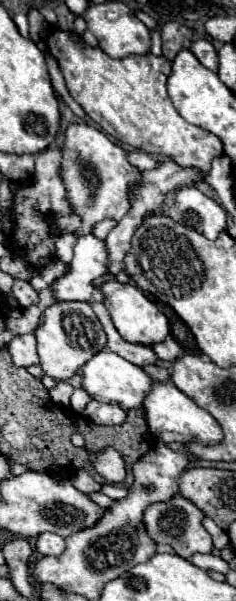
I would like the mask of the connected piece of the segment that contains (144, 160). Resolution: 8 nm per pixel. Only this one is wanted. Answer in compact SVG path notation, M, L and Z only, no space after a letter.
M132 150L130 156L128 156L128 160L130 160L130 164L134 164L140 170L152 170L152 168L158 166L156 156L152 156L148 152L142 152L142 150Z

